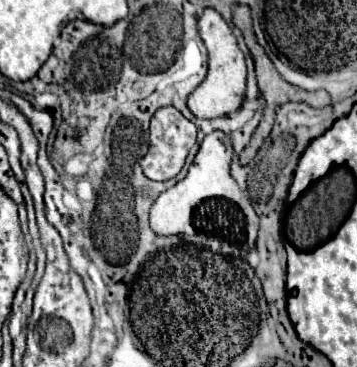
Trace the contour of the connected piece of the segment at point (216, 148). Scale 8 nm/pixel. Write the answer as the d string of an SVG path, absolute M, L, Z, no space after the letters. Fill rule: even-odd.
M213 131L201 141L185 179L163 191L151 207L151 229L157 235L199 235L203 247L227 255L245 257L257 239L259 217L253 211L251 199L239 189L229 173L233 157L231 137L223 131Z

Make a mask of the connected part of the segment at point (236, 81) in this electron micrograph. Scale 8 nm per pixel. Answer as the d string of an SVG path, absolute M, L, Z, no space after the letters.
M209 7L203 11L203 15L199 17L199 33L209 51L209 71L203 83L199 83L197 89L189 95L187 105L195 117L215 119L215 117L229 115L241 107L243 93L245 93L247 67L245 67L243 51L239 49L235 35L231 33L231 27L225 23L225 19L215 9Z

